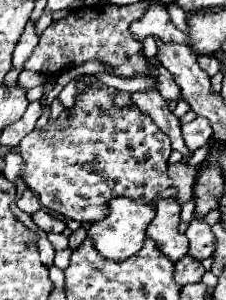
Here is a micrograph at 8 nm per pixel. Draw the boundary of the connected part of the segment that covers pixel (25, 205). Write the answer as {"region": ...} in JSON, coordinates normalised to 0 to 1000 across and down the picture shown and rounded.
{"region":[[[115,630],[115,637],[97,643],[97,657],[71,670],[71,683],[80,683],[88,703],[106,703],[106,710],[124,710],[124,717],[177,703],[177,670],[168,670],[168,657],[159,657],[133,630]]]}

